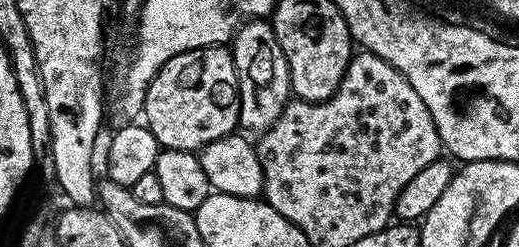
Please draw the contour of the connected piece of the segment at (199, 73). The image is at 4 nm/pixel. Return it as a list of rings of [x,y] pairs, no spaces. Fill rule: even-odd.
[[[224,45],[205,46],[201,50],[188,50],[163,64],[163,68],[151,80],[145,93],[143,118],[149,131],[157,137],[158,147],[166,150],[191,150],[199,152],[211,140],[234,133],[238,129],[241,97],[237,87],[237,69],[232,53]]]

